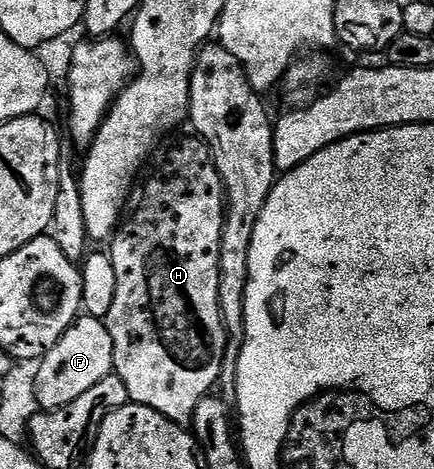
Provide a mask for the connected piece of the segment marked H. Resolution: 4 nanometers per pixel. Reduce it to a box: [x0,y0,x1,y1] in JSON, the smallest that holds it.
[103,138,225,425]

